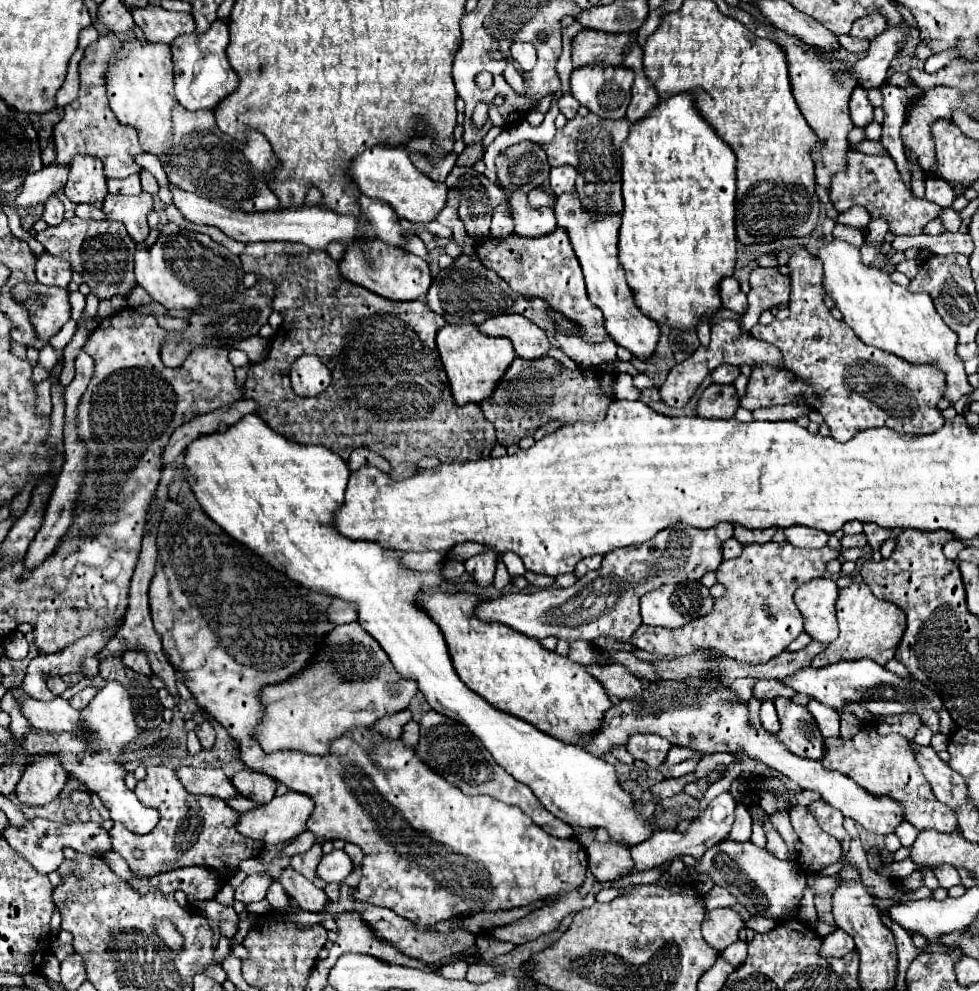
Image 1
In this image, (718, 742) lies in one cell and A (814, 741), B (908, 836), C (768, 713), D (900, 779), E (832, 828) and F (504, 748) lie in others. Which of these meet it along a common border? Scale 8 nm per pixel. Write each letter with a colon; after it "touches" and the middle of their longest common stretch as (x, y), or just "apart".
A: touches (793, 752)
B: touches (898, 825)
C: touches (767, 730)
D: touches (865, 788)
E: touches (832, 806)
F: touches (591, 753)

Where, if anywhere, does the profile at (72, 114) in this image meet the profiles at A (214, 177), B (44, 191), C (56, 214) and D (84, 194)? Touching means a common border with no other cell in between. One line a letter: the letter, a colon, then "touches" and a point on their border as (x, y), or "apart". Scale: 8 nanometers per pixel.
A: touches (112, 109)
B: touches (61, 163)
C: apart
D: touches (93, 157)

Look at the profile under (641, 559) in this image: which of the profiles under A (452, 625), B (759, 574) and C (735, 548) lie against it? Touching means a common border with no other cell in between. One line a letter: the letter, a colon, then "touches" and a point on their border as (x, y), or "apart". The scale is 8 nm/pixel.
A: touches (502, 623)
B: touches (634, 631)
C: touches (723, 544)

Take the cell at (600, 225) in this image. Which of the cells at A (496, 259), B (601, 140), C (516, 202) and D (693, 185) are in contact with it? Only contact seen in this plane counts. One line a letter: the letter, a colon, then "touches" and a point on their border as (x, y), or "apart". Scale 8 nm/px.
A: touches (584, 280)
B: touches (589, 210)
C: touches (555, 217)
D: touches (626, 279)

